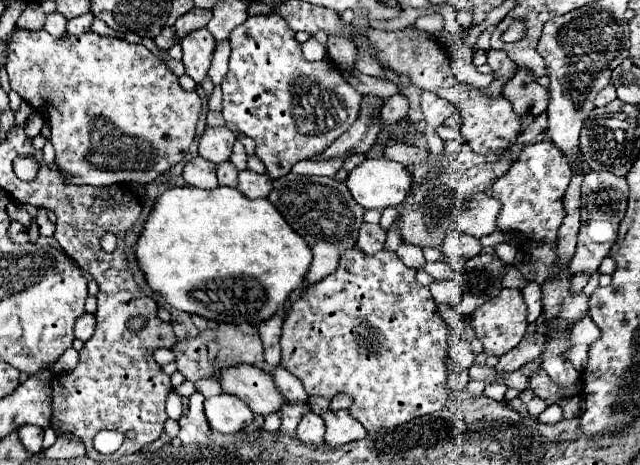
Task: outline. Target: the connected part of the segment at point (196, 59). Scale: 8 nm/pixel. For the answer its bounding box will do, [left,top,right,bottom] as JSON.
[181,27,215,95]

